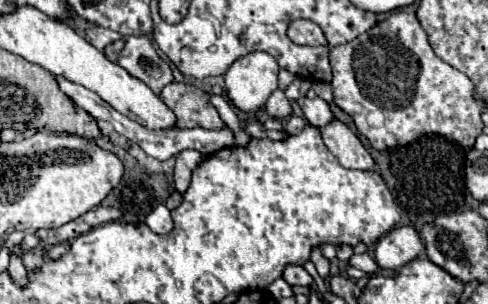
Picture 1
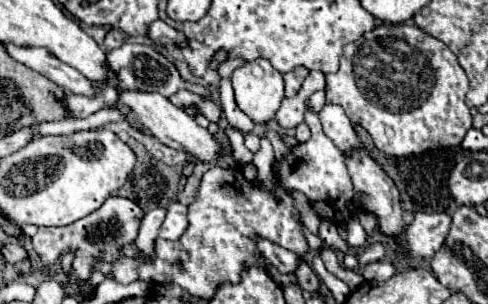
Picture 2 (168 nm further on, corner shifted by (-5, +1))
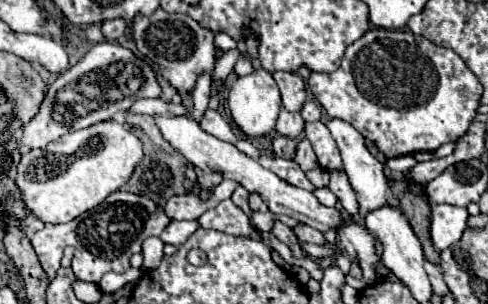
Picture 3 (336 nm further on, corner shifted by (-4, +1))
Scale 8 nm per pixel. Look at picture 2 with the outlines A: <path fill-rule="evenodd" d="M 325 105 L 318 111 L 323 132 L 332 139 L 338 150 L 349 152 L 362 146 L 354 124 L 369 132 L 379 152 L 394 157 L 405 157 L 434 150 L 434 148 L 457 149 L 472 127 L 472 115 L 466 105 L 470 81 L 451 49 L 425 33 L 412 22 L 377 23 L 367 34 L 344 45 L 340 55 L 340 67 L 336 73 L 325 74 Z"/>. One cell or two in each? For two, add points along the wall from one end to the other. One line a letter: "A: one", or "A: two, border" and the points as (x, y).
A: two, border (326, 102), (337, 103), (353, 124)

